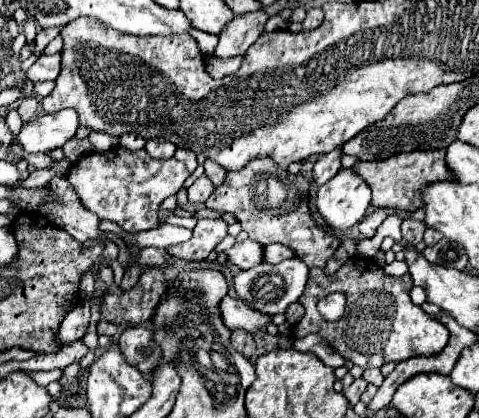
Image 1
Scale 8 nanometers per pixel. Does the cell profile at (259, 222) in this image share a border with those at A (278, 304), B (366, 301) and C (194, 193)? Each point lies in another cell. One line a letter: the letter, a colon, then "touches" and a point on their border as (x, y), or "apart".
A: touches (302, 261)
B: touches (317, 267)
C: touches (209, 195)

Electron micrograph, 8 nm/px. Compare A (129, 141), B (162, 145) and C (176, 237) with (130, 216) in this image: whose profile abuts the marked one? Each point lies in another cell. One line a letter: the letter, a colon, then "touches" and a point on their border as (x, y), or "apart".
A: touches (129, 149)
B: touches (156, 158)
C: touches (129, 231)

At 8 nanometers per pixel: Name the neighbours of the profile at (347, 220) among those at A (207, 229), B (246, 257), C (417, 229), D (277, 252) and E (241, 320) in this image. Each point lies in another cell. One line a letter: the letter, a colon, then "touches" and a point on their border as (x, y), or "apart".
A: apart
B: apart
C: apart
D: apart
E: apart

